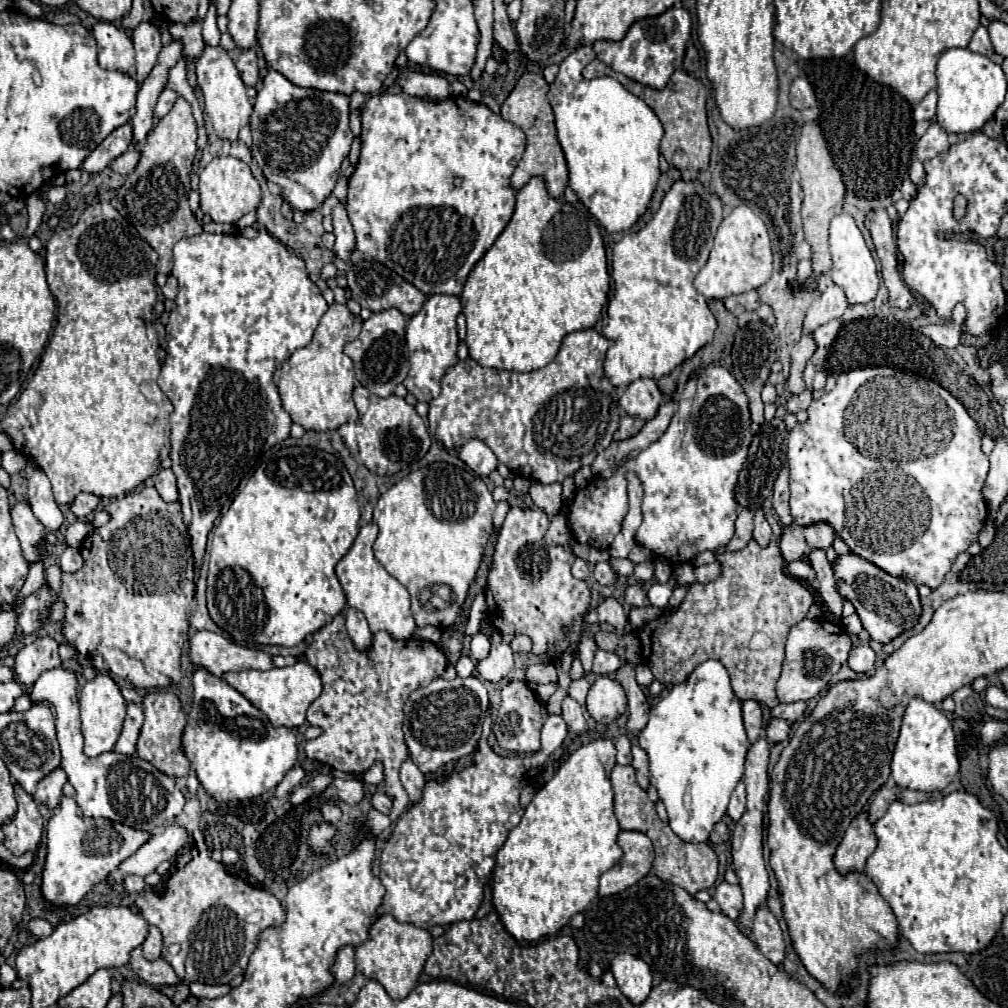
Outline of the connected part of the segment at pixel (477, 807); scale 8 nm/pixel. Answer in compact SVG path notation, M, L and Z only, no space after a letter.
M548 715L542 727L542 749L526 757L500 757L484 741L480 743L474 765L452 773L446 781L428 781L424 797L418 805L412 805L396 823L392 837L388 839L380 859L380 881L386 887L384 905L380 913L392 913L400 923L410 923L422 929L434 925L452 925L456 921L470 921L482 903L484 883L496 865L496 851L506 841L506 835L520 823L524 809L518 803L520 791L534 779L550 759L550 755L562 745L568 733L568 725L560 715Z

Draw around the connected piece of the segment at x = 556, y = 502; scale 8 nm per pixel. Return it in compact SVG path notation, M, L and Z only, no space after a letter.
M532 481L532 487L528 493L530 493L534 505L540 507L548 517L554 517L562 507L562 499L560 499L562 497L562 485L560 483L544 485L544 483Z

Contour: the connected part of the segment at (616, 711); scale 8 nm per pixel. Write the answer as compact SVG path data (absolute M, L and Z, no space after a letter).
M598 677L586 697L586 709L598 723L612 723L628 707L624 687L610 677Z

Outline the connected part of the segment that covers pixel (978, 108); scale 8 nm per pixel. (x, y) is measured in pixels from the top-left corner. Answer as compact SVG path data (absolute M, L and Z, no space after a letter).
M946 49L936 67L938 75L938 111L936 121L946 127L948 133L970 133L982 129L982 125L994 115L1006 95L1006 77L990 57L972 53L970 49Z

